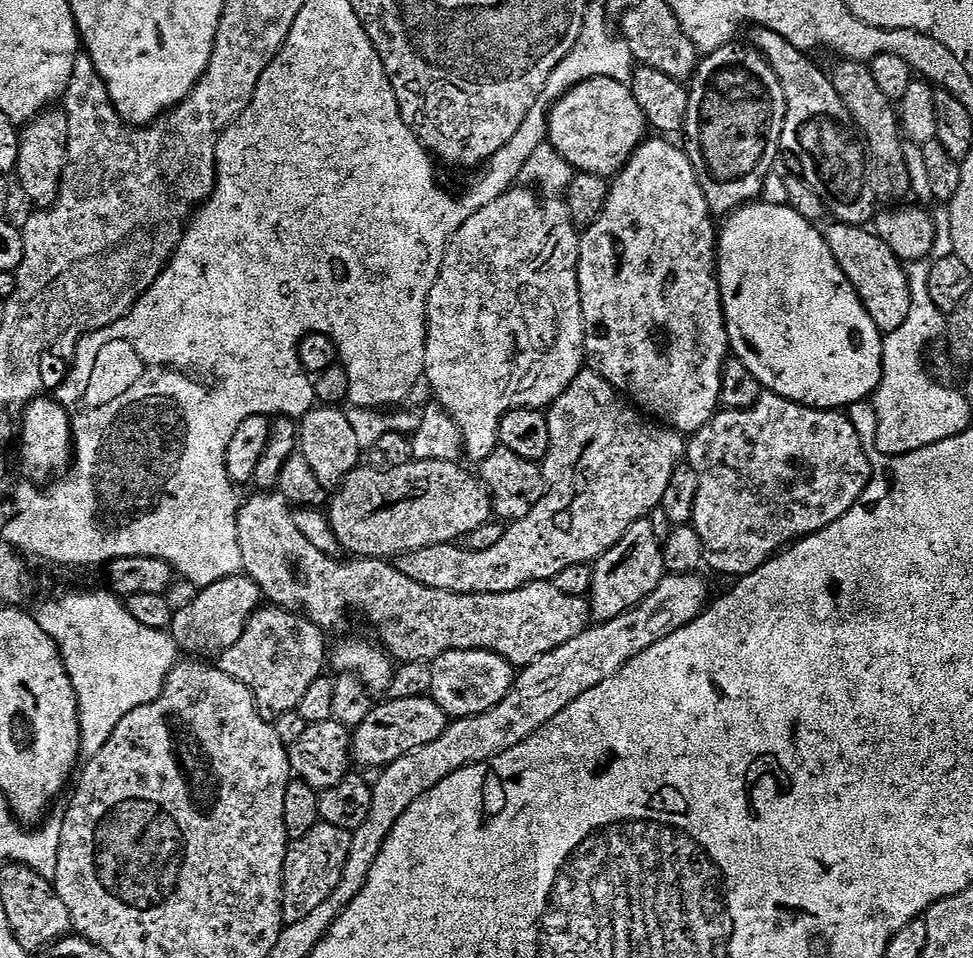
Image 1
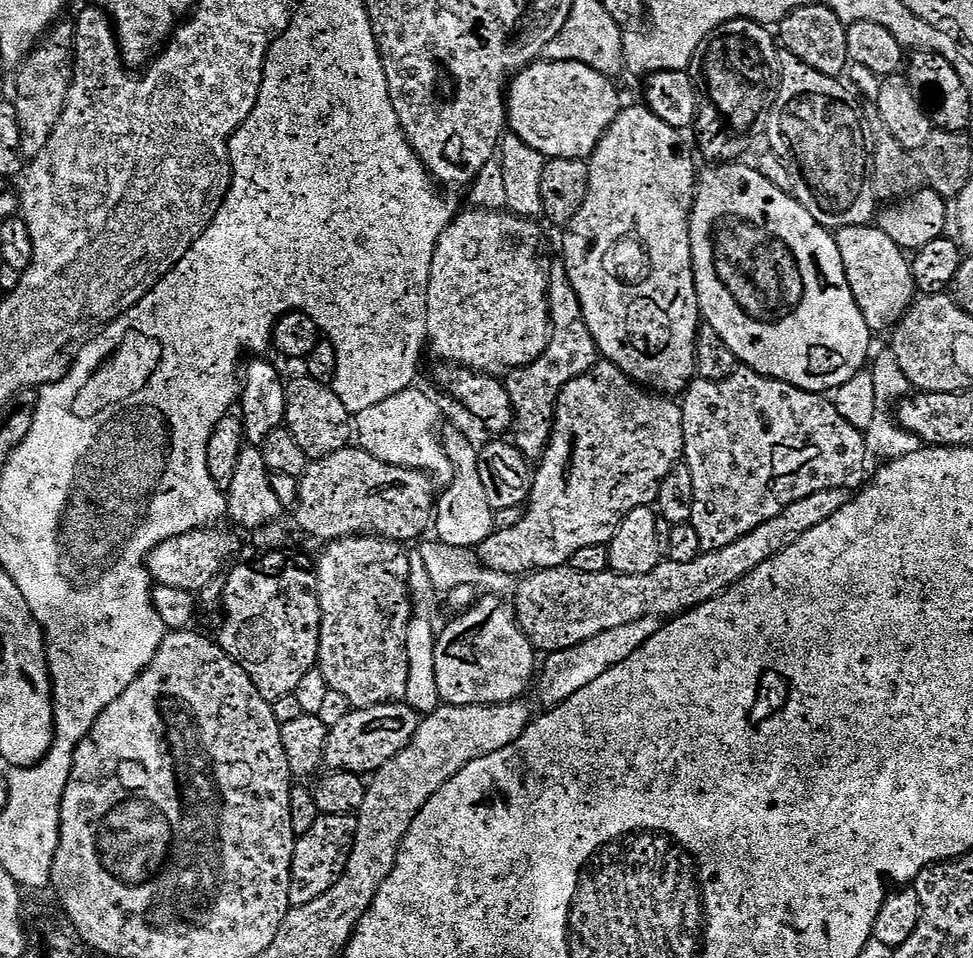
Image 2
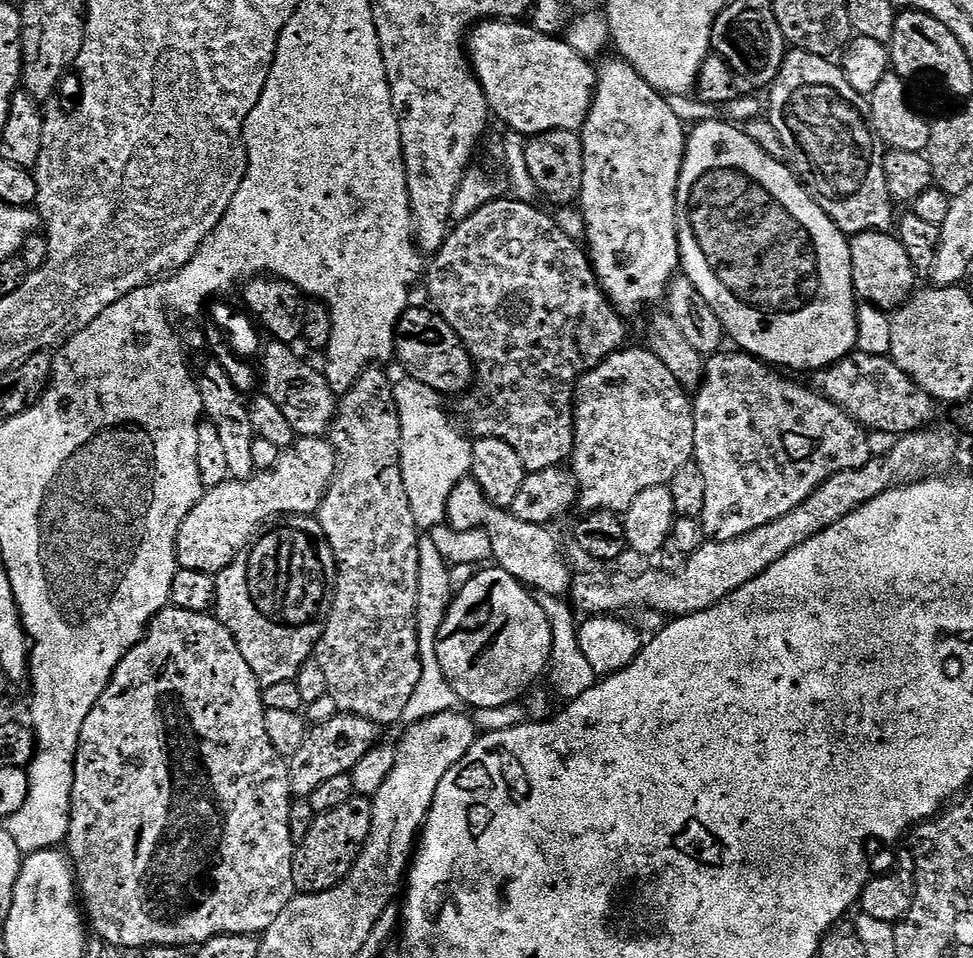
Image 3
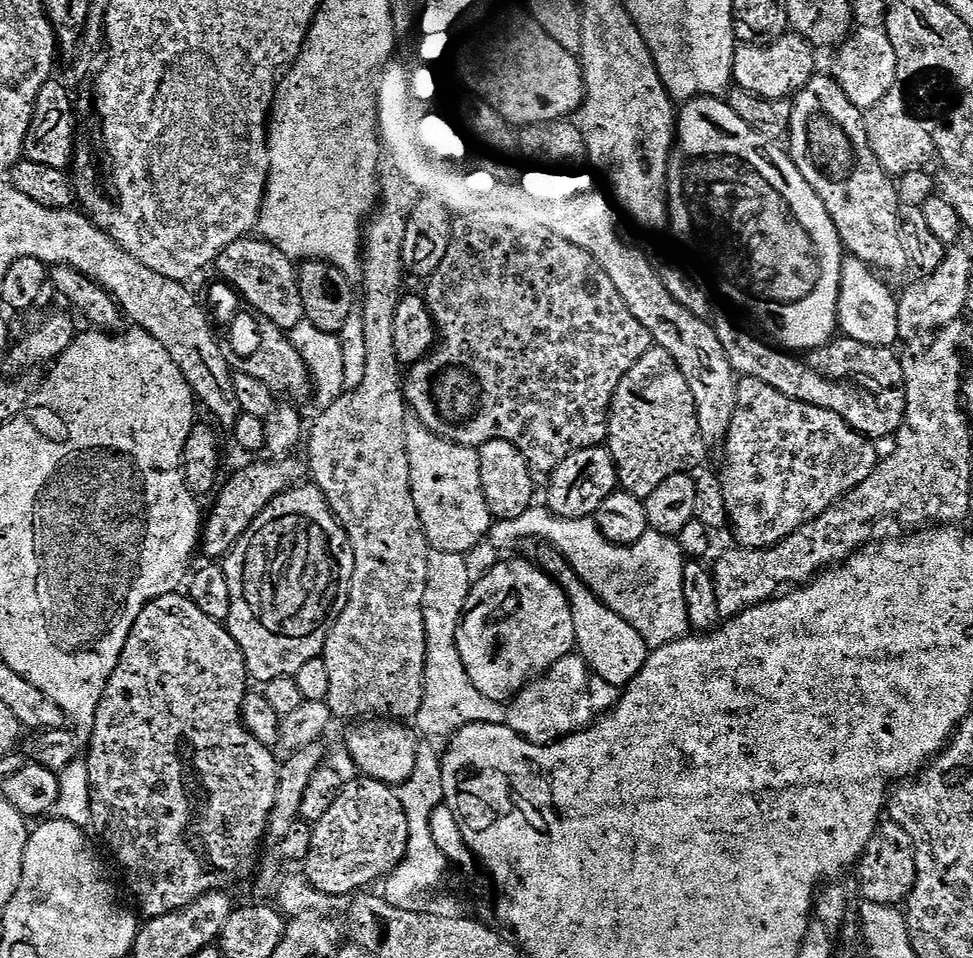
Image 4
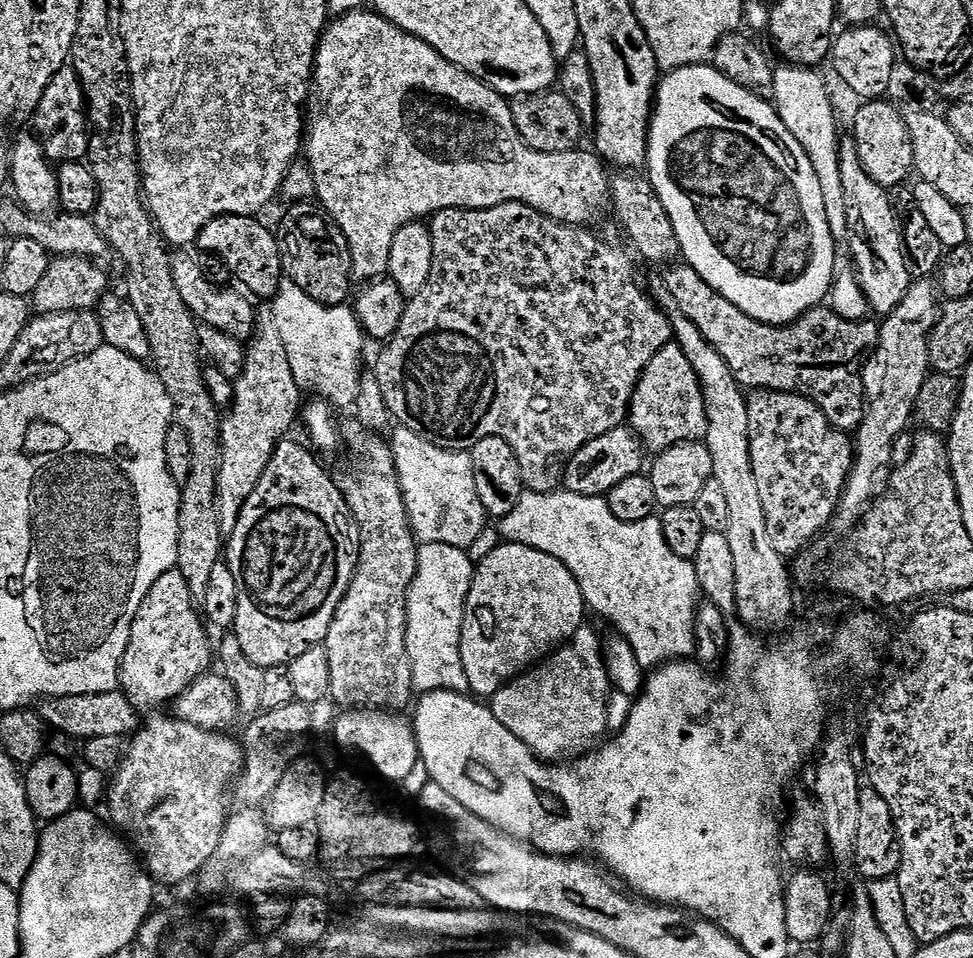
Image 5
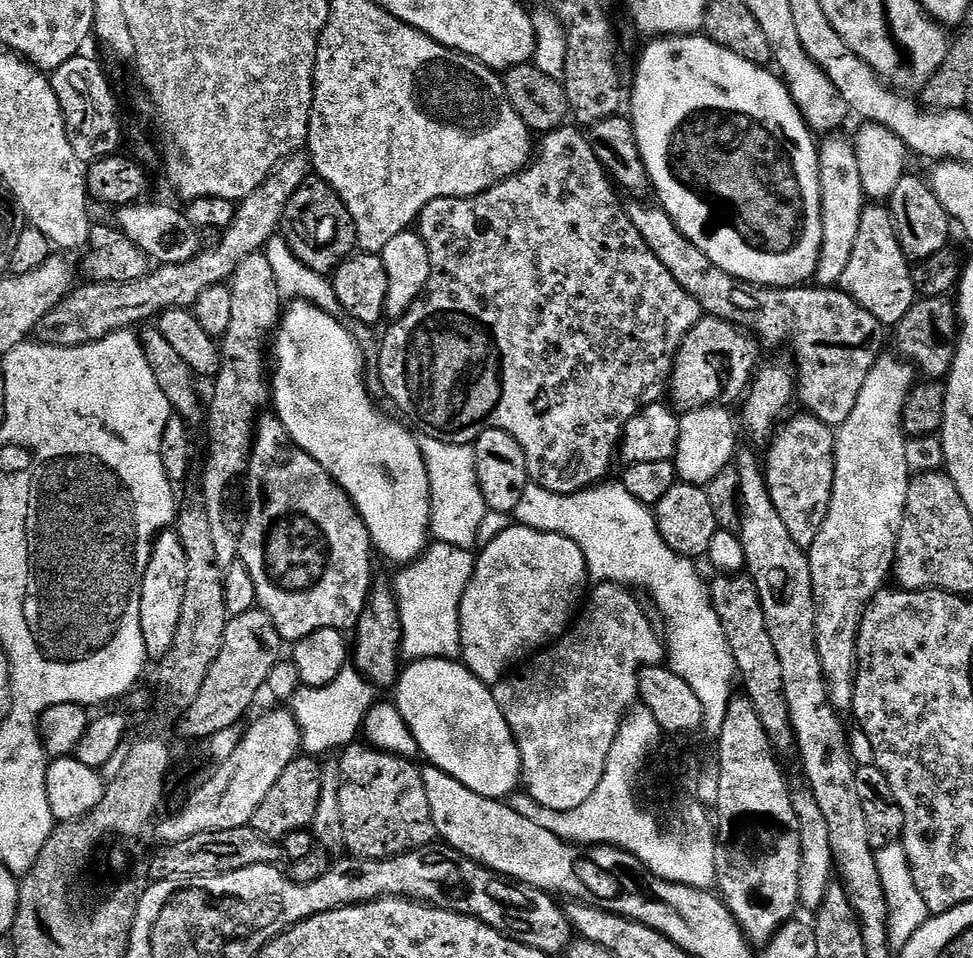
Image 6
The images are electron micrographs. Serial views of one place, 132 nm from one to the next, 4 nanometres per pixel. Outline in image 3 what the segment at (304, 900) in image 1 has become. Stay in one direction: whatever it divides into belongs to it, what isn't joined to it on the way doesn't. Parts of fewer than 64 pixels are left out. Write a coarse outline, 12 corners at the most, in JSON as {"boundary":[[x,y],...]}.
{"boundary":[[357,794],[315,817],[292,857],[297,893],[329,892],[370,834]]}

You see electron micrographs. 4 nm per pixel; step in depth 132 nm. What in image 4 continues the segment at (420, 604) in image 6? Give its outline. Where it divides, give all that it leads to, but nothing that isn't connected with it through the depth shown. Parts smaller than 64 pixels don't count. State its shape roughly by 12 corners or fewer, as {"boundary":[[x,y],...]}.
{"boundary":[[429,551],[427,658],[412,717],[421,736],[507,723],[456,648],[472,577],[461,553]]}

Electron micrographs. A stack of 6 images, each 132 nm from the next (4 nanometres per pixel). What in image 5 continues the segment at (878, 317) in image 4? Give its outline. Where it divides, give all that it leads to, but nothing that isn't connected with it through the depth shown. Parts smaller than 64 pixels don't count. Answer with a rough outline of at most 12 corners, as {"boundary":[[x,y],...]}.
{"boundary":[[777,67],[771,99],[806,150],[836,243],[830,307],[867,321],[852,263],[836,108],[819,71]]}

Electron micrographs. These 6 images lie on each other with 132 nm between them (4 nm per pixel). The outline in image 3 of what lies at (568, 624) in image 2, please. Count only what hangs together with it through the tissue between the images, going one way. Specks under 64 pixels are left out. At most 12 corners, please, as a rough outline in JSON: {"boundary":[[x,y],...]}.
{"boundary":[[910,432],[790,514],[705,542],[681,572],[573,575],[588,618],[713,608],[878,494],[951,469]]}

